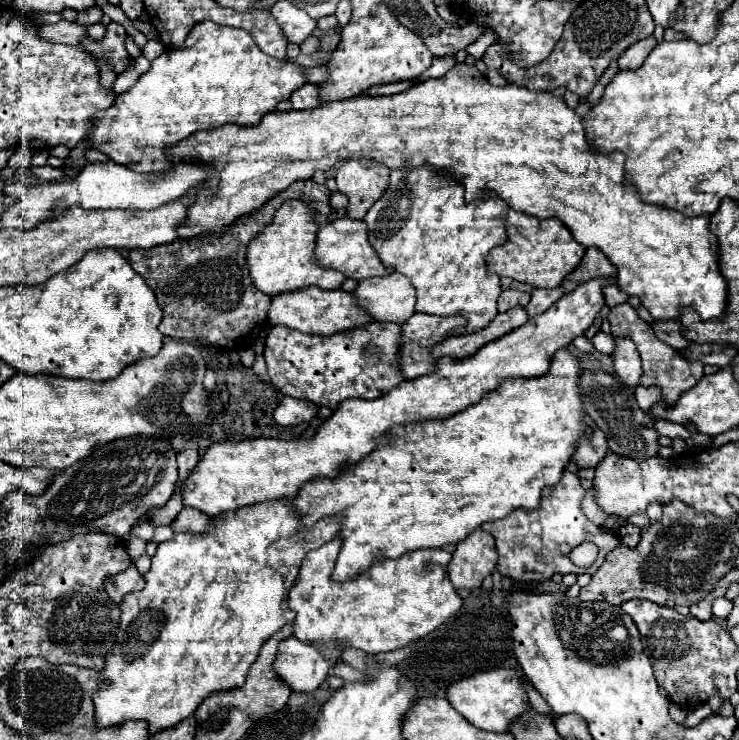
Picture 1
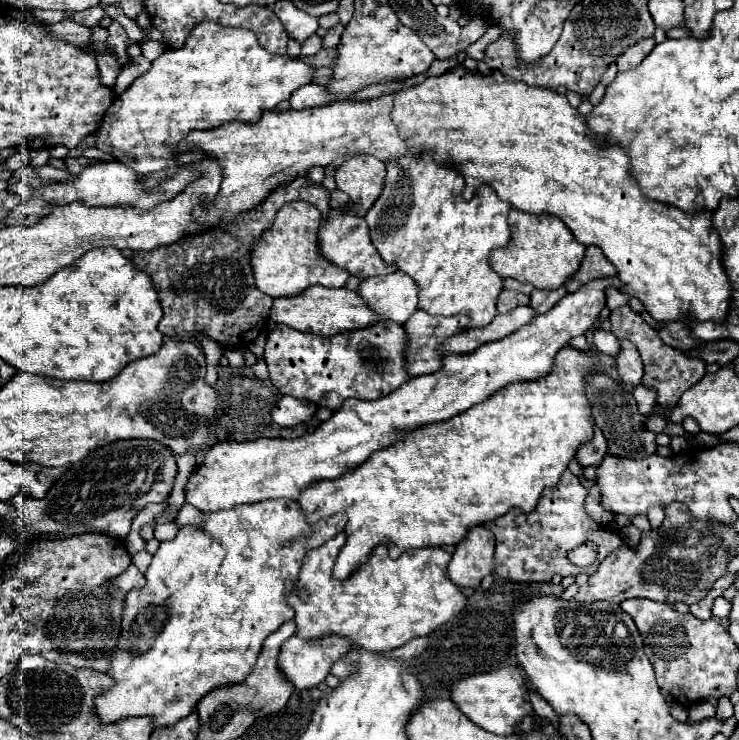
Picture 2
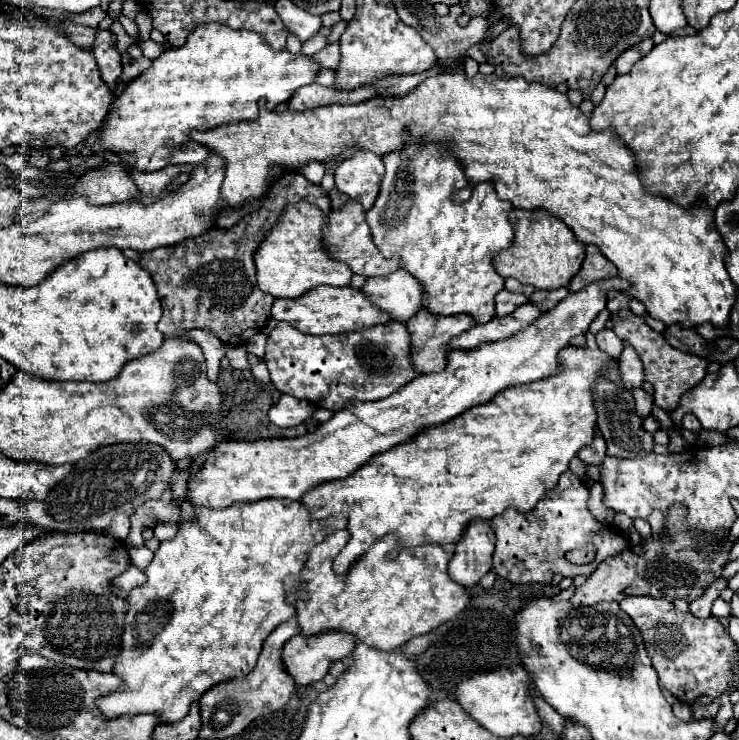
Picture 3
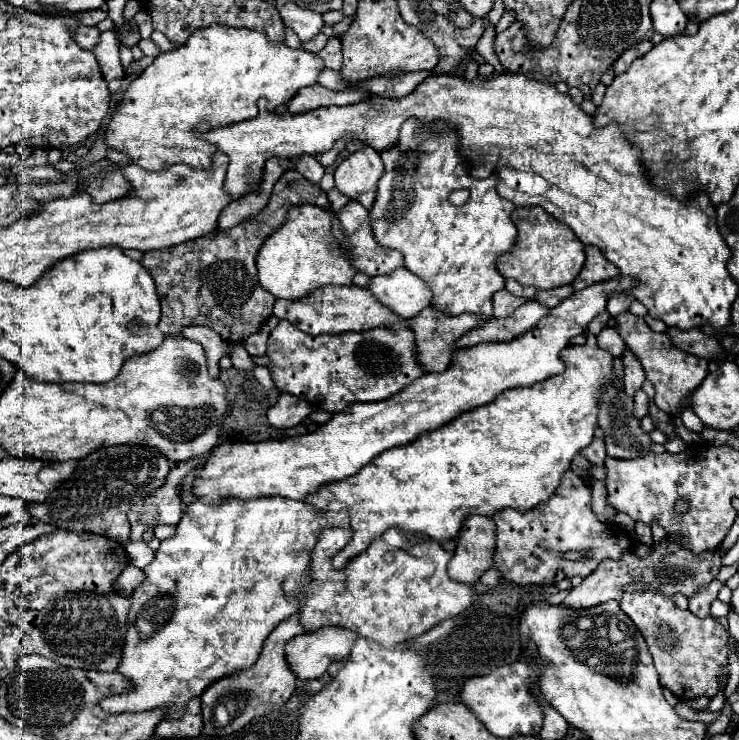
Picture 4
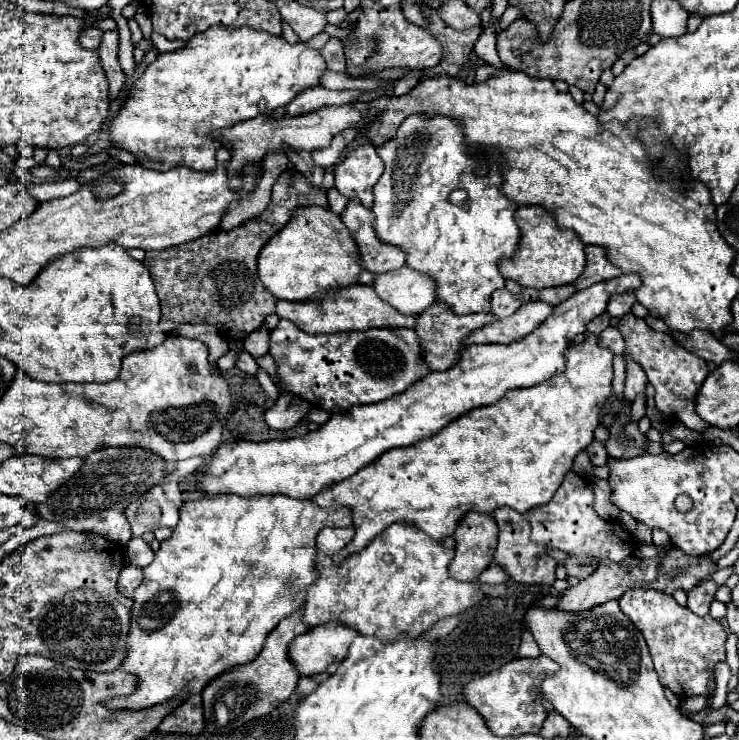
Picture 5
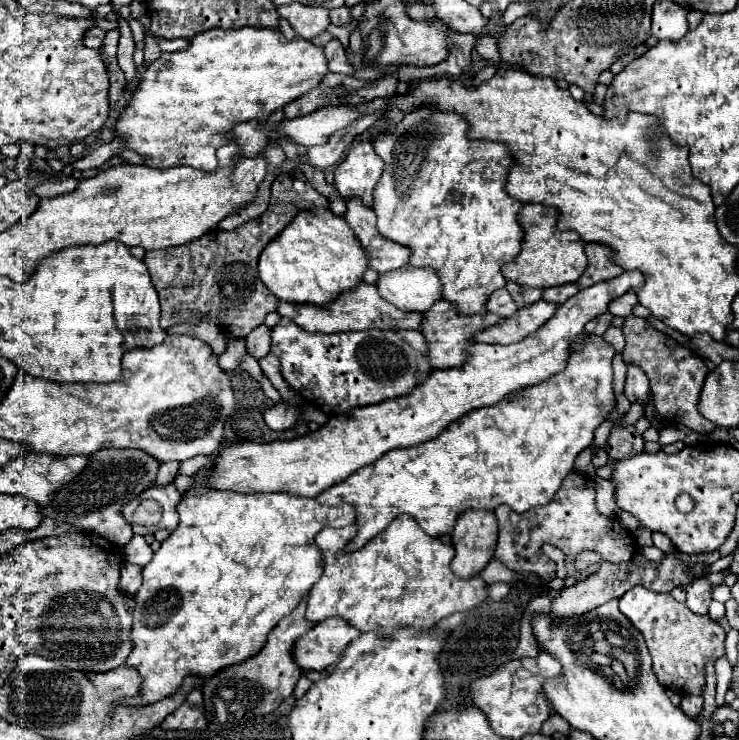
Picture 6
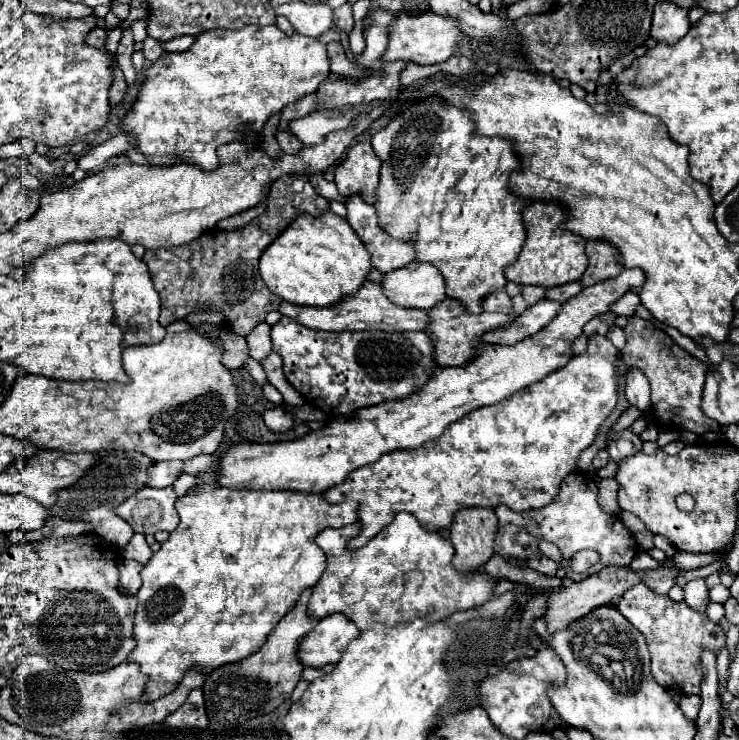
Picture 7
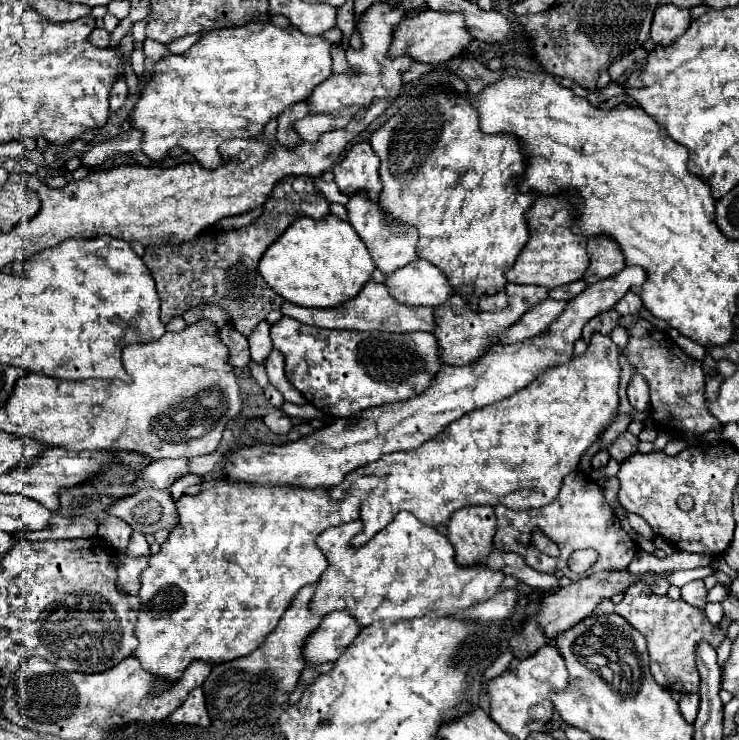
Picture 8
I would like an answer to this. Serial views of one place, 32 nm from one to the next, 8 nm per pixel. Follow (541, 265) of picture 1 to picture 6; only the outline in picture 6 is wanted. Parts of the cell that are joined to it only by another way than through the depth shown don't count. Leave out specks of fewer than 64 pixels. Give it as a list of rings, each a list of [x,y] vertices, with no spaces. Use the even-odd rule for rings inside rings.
[[[524,204],[518,220],[524,228],[524,244],[518,258],[504,266],[502,274],[506,280],[512,280],[522,286],[532,288],[550,288],[562,286],[568,282],[576,282],[586,268],[584,240],[576,232],[560,232],[558,230],[560,212],[556,208],[544,204]]]

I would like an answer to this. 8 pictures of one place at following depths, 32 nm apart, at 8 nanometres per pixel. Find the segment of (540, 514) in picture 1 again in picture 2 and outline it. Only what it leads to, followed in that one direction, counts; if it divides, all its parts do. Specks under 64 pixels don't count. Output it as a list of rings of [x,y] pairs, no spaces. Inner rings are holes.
[[[566,470],[554,488],[544,490],[544,496],[540,498],[538,506],[532,512],[526,514],[520,510],[510,510],[504,516],[488,522],[486,526],[496,536],[494,572],[512,582],[550,582],[554,574],[560,574],[560,576],[578,576],[580,572],[594,574],[596,566],[608,554],[624,546],[624,540],[618,532],[608,530],[602,524],[596,524],[588,516],[584,508],[586,496],[588,496],[588,490],[580,484],[580,480],[570,470]],[[584,542],[594,542],[598,546],[598,558],[588,568],[574,566],[566,558],[570,550],[574,550]]]

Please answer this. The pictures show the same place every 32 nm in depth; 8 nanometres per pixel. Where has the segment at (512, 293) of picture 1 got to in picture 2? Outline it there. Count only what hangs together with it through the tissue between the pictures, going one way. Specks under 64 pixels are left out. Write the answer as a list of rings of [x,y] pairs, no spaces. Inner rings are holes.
[[[502,290],[500,296],[498,296],[496,308],[498,308],[498,314],[508,314],[516,306],[522,306],[522,304],[528,304],[528,302],[530,302],[530,296],[526,296],[526,294],[512,292],[512,290]]]

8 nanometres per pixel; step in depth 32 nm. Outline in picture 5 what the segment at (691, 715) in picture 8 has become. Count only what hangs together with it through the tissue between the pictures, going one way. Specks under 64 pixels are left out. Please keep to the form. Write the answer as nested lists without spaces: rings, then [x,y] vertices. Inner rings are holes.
[[[692,696],[688,700],[682,700],[682,704],[688,712],[700,712],[706,708],[706,696]]]

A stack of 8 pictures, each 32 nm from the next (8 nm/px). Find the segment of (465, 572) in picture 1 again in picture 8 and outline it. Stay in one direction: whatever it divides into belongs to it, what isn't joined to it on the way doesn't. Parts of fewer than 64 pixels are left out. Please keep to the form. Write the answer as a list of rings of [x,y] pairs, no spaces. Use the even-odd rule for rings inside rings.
[[[466,506],[448,520],[448,540],[456,550],[456,562],[476,564],[492,550],[496,516],[492,506]]]

